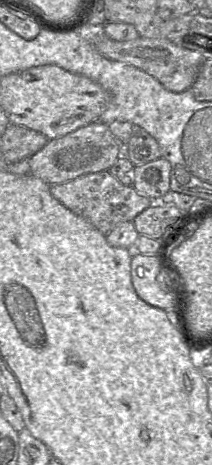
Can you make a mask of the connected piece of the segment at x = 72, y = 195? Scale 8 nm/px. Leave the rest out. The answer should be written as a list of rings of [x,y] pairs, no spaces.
[[[109,171],[89,173],[66,183],[51,185],[50,192],[66,208],[87,220],[104,235],[121,222],[133,221],[151,206],[150,198],[138,193],[132,186],[123,185]]]

